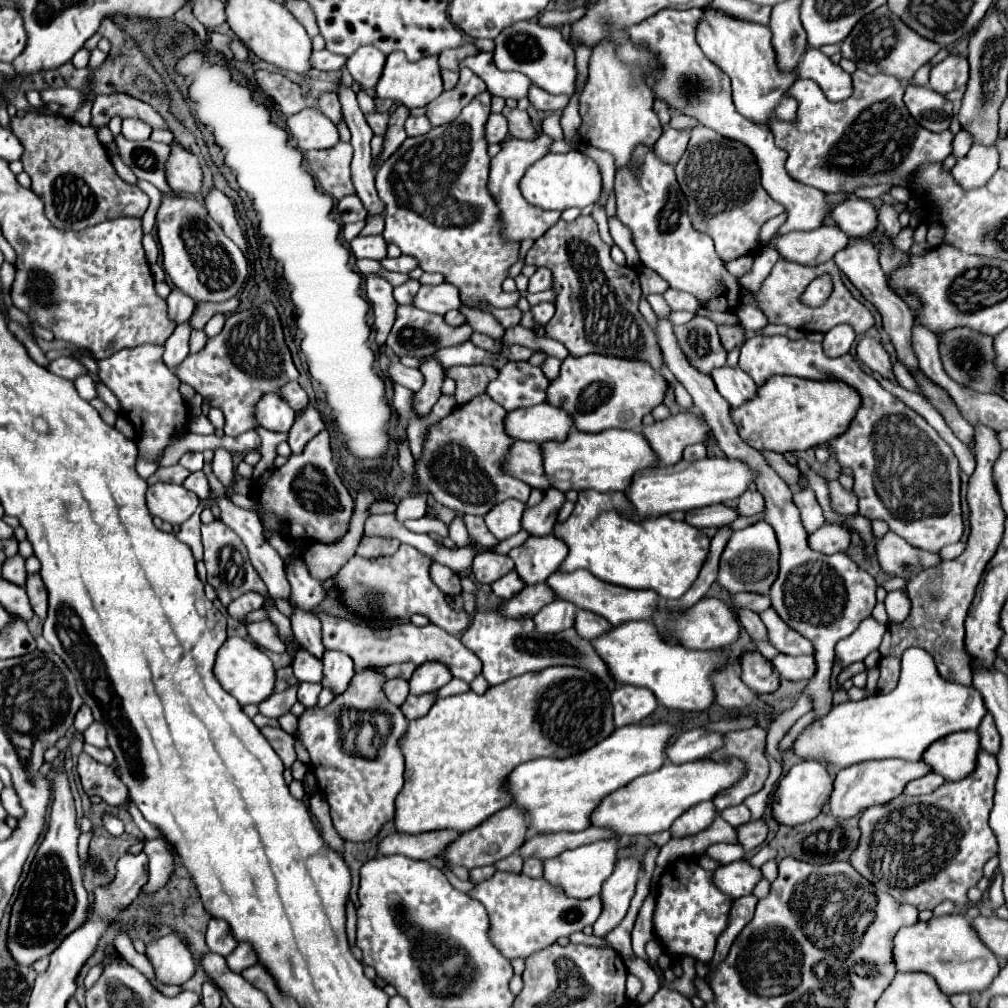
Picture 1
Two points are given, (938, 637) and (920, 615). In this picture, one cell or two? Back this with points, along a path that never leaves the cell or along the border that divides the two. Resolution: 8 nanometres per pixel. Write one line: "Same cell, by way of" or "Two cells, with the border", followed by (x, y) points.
Same cell, by way of (934, 624)

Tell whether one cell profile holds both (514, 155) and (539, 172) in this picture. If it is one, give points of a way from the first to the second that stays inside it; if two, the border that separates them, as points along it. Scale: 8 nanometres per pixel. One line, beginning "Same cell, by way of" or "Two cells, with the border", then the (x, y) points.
Two cells, with the border (548, 153), (540, 160), (537, 160), (524, 173), (523, 178), (519, 182), (519, 188), (521, 194), (531, 204), (543, 208), (543, 210), (552, 210)

